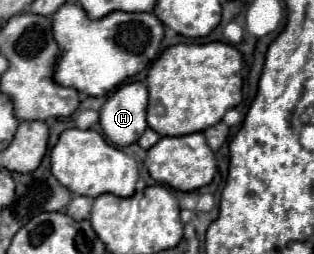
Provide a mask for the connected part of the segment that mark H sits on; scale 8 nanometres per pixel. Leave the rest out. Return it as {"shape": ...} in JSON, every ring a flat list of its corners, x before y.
{"shape":[[141,81,121,85,101,109,101,129,115,145,135,143,147,129,147,87]]}

